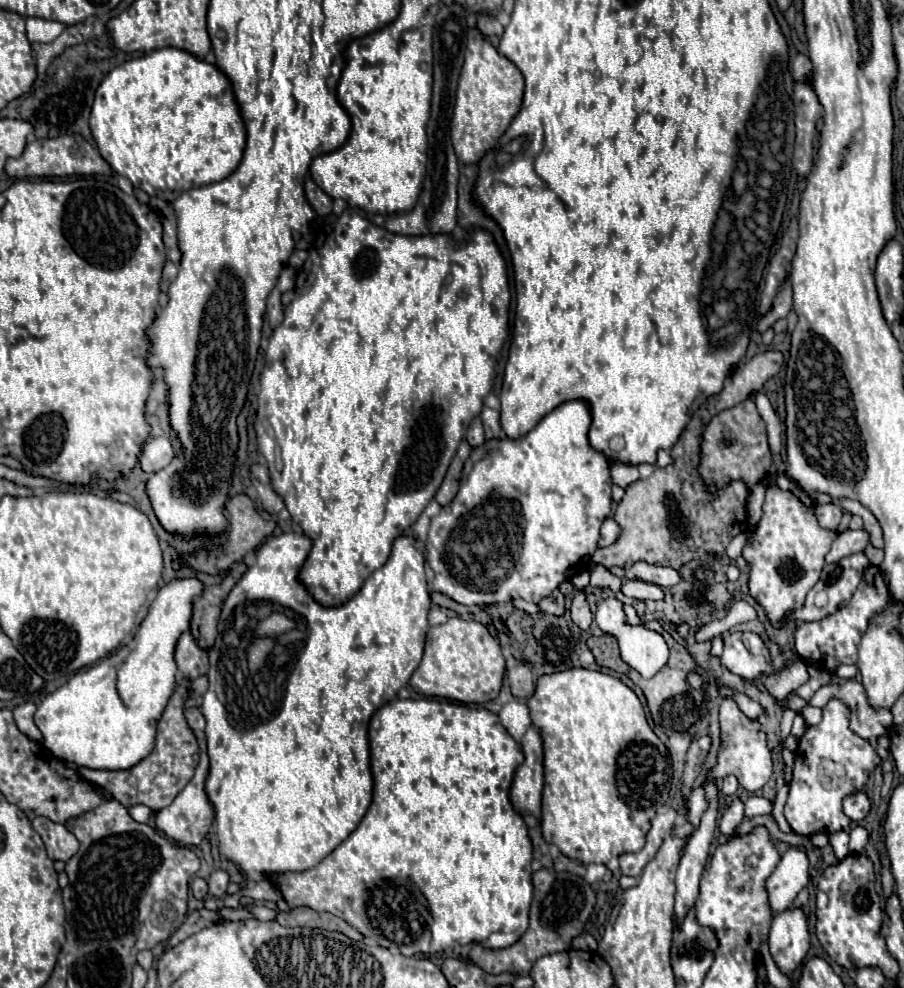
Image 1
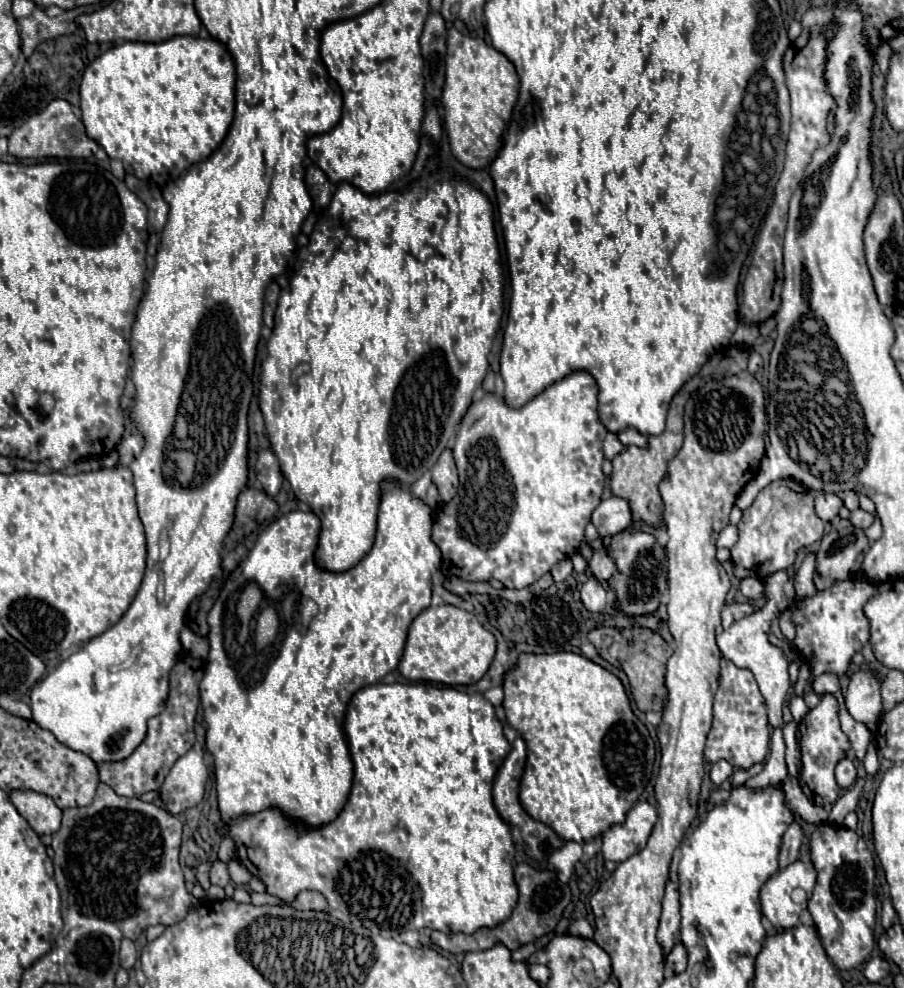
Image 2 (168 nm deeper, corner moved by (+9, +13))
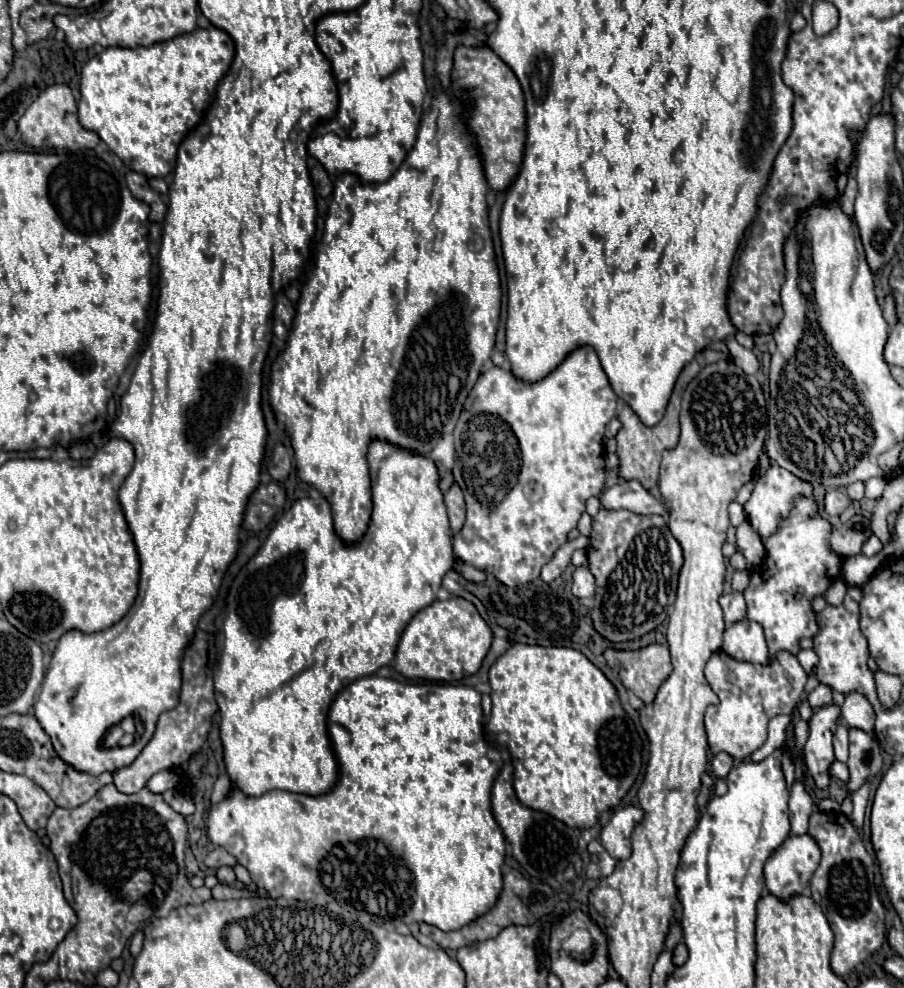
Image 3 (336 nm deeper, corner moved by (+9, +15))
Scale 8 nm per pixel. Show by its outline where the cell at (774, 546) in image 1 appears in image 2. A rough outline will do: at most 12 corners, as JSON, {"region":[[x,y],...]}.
{"region":[[765,486],[743,510],[735,576],[791,568],[821,540],[813,490]]}

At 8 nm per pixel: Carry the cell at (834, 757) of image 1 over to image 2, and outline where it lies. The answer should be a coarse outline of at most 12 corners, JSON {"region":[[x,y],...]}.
{"region":[[825,694],[799,722],[801,788],[831,808],[849,750],[839,702]]}

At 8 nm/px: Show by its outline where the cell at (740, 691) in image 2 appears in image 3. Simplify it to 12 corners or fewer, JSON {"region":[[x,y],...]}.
{"region":[[717,650],[705,678],[709,750],[745,760],[807,682],[789,650],[767,666]]}

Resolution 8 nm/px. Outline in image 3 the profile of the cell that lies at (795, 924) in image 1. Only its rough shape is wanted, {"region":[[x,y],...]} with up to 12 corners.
{"region":[[789,836],[765,864],[767,892],[803,894],[821,860],[811,836]]}

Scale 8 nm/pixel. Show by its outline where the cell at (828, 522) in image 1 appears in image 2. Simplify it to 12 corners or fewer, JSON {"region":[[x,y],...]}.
{"region":[[821,492],[815,498],[817,516],[833,520],[843,506],[837,494]]}

